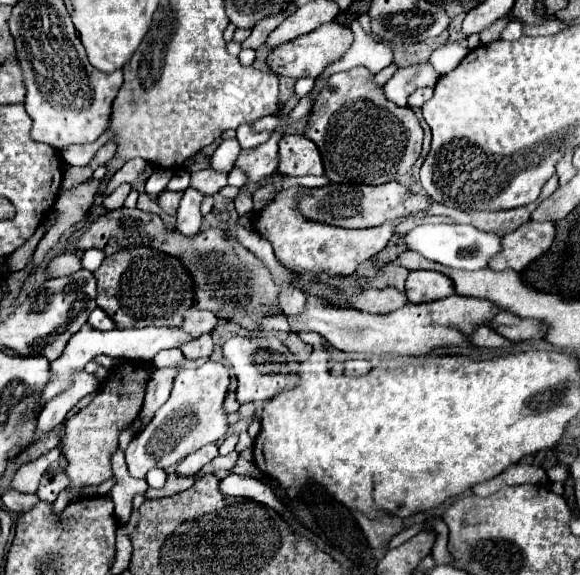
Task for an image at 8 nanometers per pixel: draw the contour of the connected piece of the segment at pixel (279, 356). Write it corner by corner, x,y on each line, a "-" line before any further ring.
233,337
223,345
223,357
231,365
237,377
237,401
241,405
253,401
265,401
281,393
283,389
291,389
297,383
297,377
285,377
285,363
297,363
291,357
289,349
277,337

